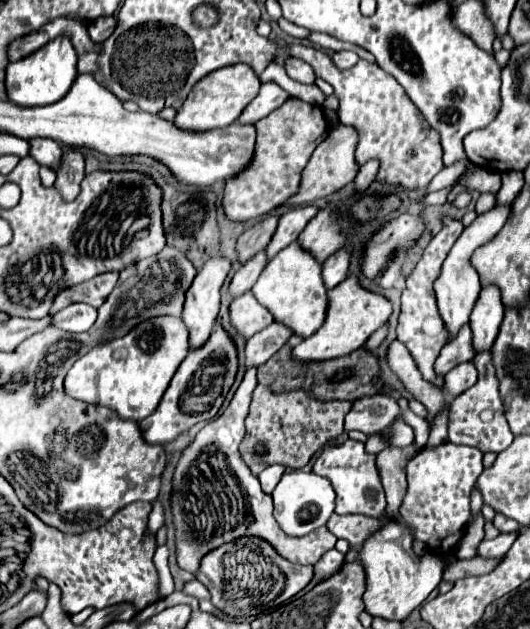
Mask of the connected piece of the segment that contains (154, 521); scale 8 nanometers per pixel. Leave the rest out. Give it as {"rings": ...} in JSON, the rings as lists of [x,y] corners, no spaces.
{"rings":[[[155,502],[153,504],[153,512],[149,516],[149,534],[155,536],[161,526],[163,526],[163,508],[161,508],[159,502]]]}

